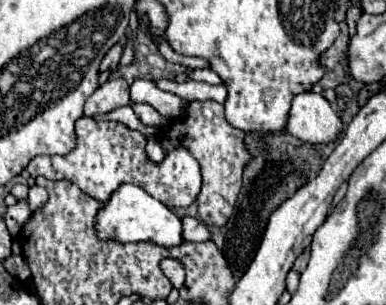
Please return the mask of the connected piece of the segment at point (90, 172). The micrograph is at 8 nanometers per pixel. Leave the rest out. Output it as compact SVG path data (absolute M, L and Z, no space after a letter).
M82 117L76 123L76 137L78 145L68 155L44 155L32 159L28 163L28 171L32 177L46 177L46 179L66 179L78 185L86 195L100 203L108 203L112 193L122 183L132 183L148 191L152 197L162 197L166 207L190 207L202 185L200 167L194 155L184 147L174 147L166 153L160 163L150 161L146 153L146 139L138 133L128 129L124 123L118 121L94 121L90 117Z

